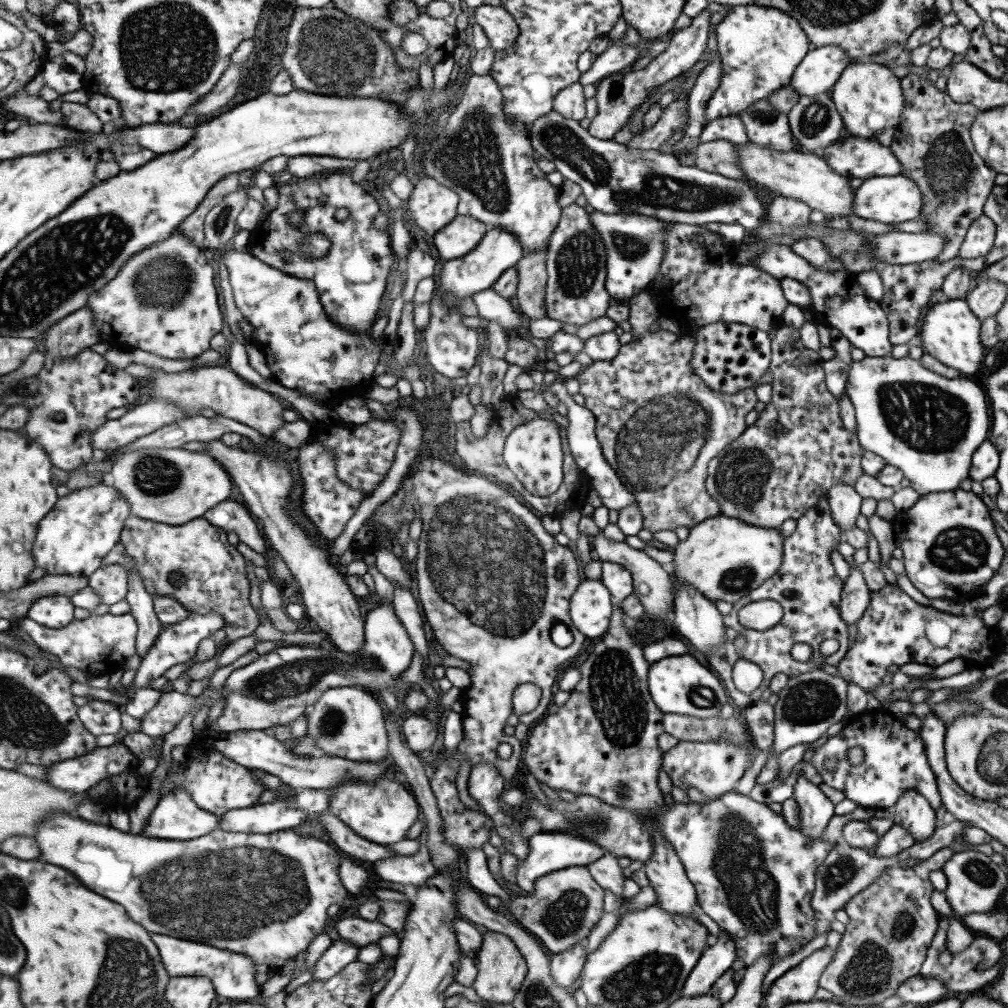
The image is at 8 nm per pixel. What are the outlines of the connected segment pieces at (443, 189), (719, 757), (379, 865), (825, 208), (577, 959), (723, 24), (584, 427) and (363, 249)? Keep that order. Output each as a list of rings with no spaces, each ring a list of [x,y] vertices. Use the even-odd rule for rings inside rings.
[[[425,176],[415,186],[411,200],[405,204],[405,210],[425,234],[437,236],[459,216],[459,204],[459,192],[435,178]]]
[[[713,740],[713,742],[679,742],[669,752],[663,754],[661,770],[667,774],[671,786],[679,790],[695,788],[705,800],[717,800],[723,794],[729,794],[745,774],[747,764],[747,750],[737,748],[727,740]]]
[[[425,846],[413,856],[395,856],[385,858],[373,864],[373,870],[377,878],[401,886],[415,886],[417,890],[427,886],[429,880],[433,880],[439,872],[439,868],[433,862],[431,848]]]
[[[745,142],[745,144],[733,144],[737,150],[737,160],[739,160],[739,168],[743,170],[745,180],[749,180],[751,184],[759,184],[763,188],[767,188],[773,194],[779,196],[787,196],[787,198],[795,198],[805,202],[809,208],[833,216],[849,216],[853,214],[853,198],[855,198],[855,190],[849,188],[849,178],[841,176],[839,172],[833,172],[825,160],[821,160],[821,156],[815,154],[803,154],[797,150],[789,150],[789,152],[781,152],[781,150],[769,150],[769,148],[761,148],[755,142]]]
[[[585,940],[567,948],[565,952],[549,956],[549,968],[551,968],[551,978],[553,978],[555,986],[567,988],[581,976],[583,964],[587,960],[583,946],[585,946]]]
[[[753,4],[733,6],[733,8],[729,8],[727,16],[717,24],[715,32],[717,32],[717,36],[713,40],[713,48],[721,58],[721,78],[719,78],[717,90],[713,92],[713,96],[711,96],[711,100],[707,102],[707,108],[705,108],[707,122],[711,122],[715,118],[737,116],[755,100],[767,98],[771,92],[775,92],[783,86],[789,86],[795,68],[799,66],[799,62],[809,52],[809,40],[807,40],[803,28],[799,26],[799,22],[793,20],[789,14],[777,10],[777,8],[753,6]]]
[[[555,380],[553,384],[547,386],[547,390],[549,390],[551,394],[555,394],[555,396],[559,398],[559,402],[567,408],[567,430],[565,430],[565,432],[567,432],[569,450],[571,450],[571,454],[575,456],[575,462],[577,462],[581,474],[585,474],[587,478],[591,478],[591,486],[595,488],[597,496],[601,498],[601,504],[603,504],[605,508],[617,510],[617,512],[623,510],[623,508],[627,508],[627,506],[631,506],[631,504],[635,502],[635,496],[623,486],[621,478],[615,474],[615,470],[613,470],[613,468],[605,462],[605,458],[603,458],[603,448],[601,448],[601,444],[599,444],[597,436],[595,436],[597,420],[593,418],[593,414],[591,414],[587,408],[583,408],[583,406],[579,406],[579,404],[575,404],[575,402],[571,400],[571,396],[565,392],[563,380]]]
[[[337,172],[325,174],[325,176],[301,178],[297,184],[291,184],[291,186],[281,184],[281,186],[277,186],[277,190],[279,190],[279,204],[269,216],[265,216],[261,220],[259,228],[253,232],[249,254],[271,264],[271,268],[277,268],[279,272],[285,272],[285,274],[291,274],[291,276],[303,278],[303,280],[313,280],[319,290],[319,296],[323,298],[323,308],[327,310],[327,314],[331,314],[331,322],[339,322],[339,326],[351,328],[353,332],[359,332],[359,334],[369,334],[369,330],[379,320],[377,316],[381,312],[389,276],[391,276],[391,270],[395,266],[395,256],[397,256],[397,252],[393,248],[393,238],[391,238],[393,234],[387,230],[379,232],[379,228],[375,226],[375,218],[379,214],[383,214],[379,210],[379,202],[373,196],[369,196],[369,192],[363,186],[355,184],[349,176],[343,176]],[[319,198],[325,200],[323,206],[319,204]],[[341,208],[349,210],[349,218],[345,222],[337,220],[337,210],[341,210]],[[295,210],[303,210],[307,214],[307,222],[303,226],[293,226],[289,222],[289,214]],[[315,232],[323,232],[333,242],[333,246],[325,258],[311,258],[301,252],[301,244],[305,242],[305,238]],[[281,250],[289,250],[293,254],[291,262],[285,262],[281,258],[281,254],[279,254]]]

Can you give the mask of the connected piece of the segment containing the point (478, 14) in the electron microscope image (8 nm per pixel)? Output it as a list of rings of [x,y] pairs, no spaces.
[[[479,6],[475,10],[475,22],[481,24],[481,28],[487,32],[495,50],[509,50],[521,38],[521,26],[517,18],[501,6]]]

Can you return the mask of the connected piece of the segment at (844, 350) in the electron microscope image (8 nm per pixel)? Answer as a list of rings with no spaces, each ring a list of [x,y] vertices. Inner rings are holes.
[[[829,328],[829,336],[831,336],[831,350],[835,352],[835,356],[829,358],[827,362],[821,362],[821,364],[823,364],[823,370],[825,370],[827,390],[839,402],[841,394],[845,392],[845,384],[847,384],[847,378],[849,378],[849,370],[853,366],[851,356],[849,356],[851,344],[835,328]]]

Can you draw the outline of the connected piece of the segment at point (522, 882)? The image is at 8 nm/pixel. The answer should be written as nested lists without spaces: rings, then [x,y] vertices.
[[[545,832],[545,834],[535,834],[531,840],[531,852],[527,860],[519,860],[519,868],[515,874],[517,880],[517,890],[525,894],[533,894],[537,888],[537,880],[545,878],[551,872],[559,872],[563,868],[575,868],[575,866],[587,866],[595,864],[601,856],[605,856],[605,850],[597,842],[589,842],[587,838],[575,836],[575,834],[563,834],[563,832]]]

